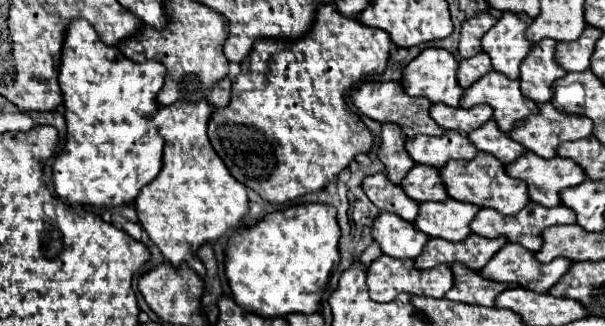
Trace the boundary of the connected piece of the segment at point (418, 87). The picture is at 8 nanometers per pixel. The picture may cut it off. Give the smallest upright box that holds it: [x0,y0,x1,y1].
[402,49,464,107]

